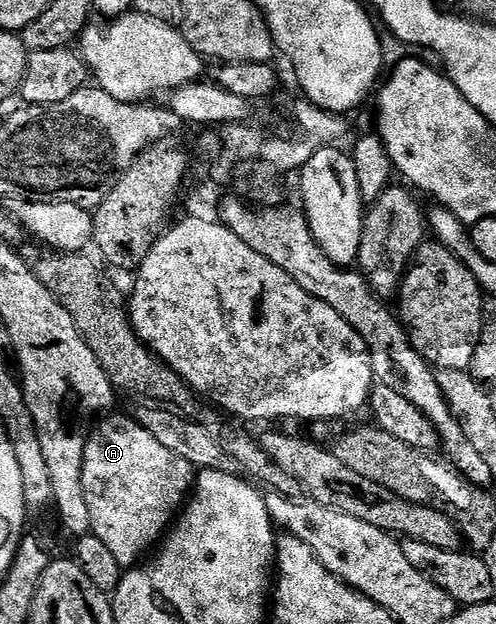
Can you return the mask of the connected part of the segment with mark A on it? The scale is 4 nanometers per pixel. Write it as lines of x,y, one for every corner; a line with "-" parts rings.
115,414
108,416
113,418
105,417
101,426
93,425
88,434
84,449
84,491
90,508
91,533
102,540
110,552
114,552
114,560
118,560
121,568
132,568
145,557
143,554
152,545
155,547
165,537
166,531
173,525
193,489
194,467
182,460
182,456
174,456
170,448
162,448
162,444
158,444
146,428
136,425
135,417
123,418

